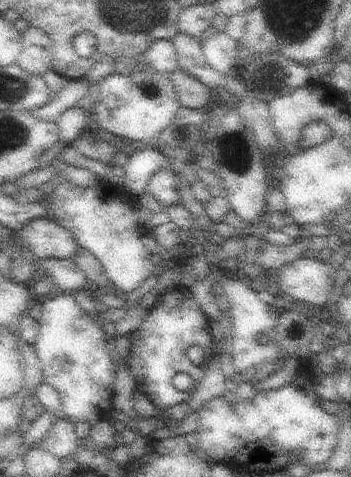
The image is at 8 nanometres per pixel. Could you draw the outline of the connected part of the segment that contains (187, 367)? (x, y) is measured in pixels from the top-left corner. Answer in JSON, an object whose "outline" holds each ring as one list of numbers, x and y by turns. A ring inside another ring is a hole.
{"outline":[[176,286,159,293,147,318,129,334,129,338,132,344,127,367,138,382,138,390,159,410,157,420,170,426,171,422,161,418,161,414,177,404,187,403,193,397,208,372,210,361,214,358,210,319,195,300,190,288],[192,346,199,346,205,353,201,364,193,364,187,356,187,350],[179,373,188,374,193,379,193,388,188,392,181,392,172,384,172,378]]}

